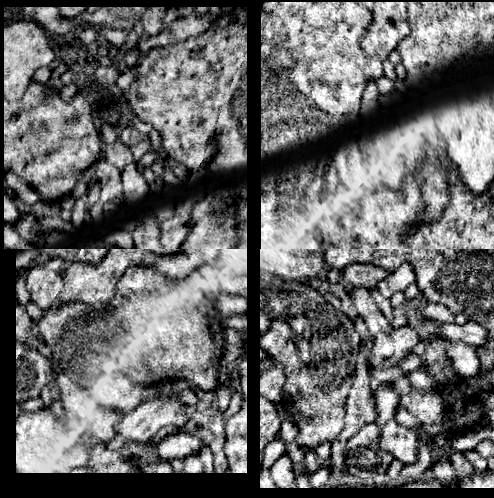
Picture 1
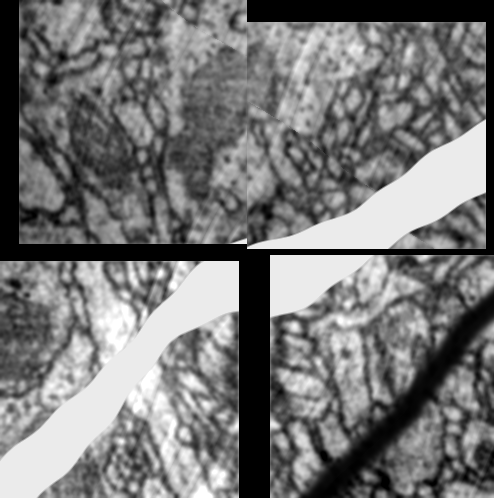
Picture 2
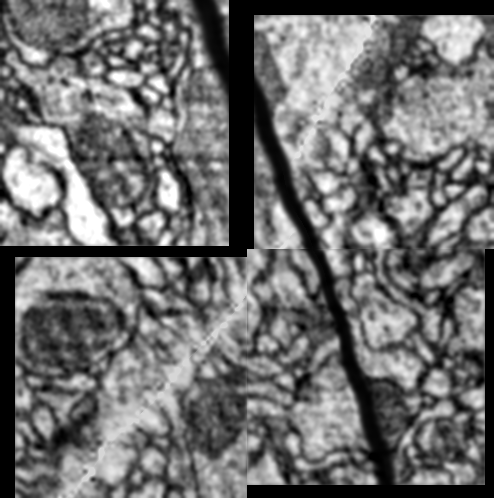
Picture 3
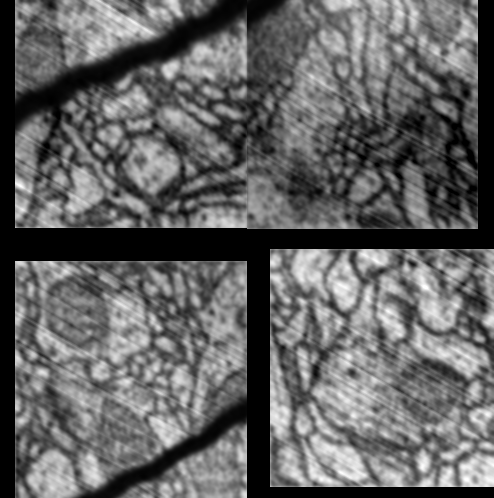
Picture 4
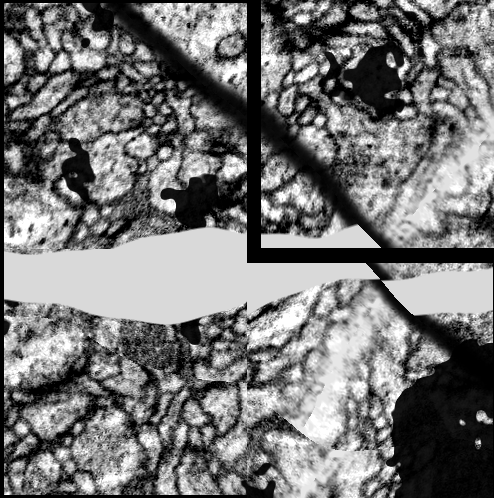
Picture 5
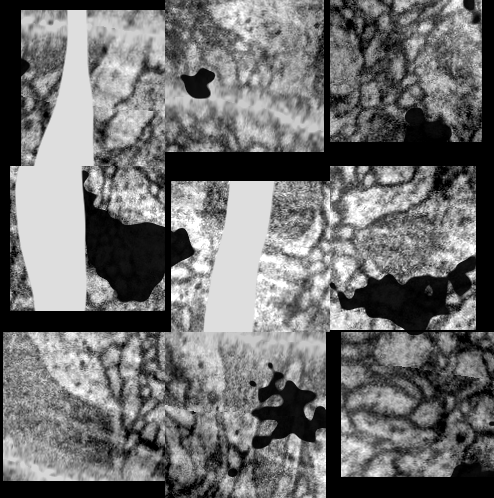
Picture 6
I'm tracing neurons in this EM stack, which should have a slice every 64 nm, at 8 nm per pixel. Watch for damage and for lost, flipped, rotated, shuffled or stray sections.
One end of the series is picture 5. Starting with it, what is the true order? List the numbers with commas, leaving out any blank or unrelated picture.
5, 2, 4, 6, 3, 1

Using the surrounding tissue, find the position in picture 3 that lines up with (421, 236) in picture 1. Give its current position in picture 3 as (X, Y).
(134, 272)

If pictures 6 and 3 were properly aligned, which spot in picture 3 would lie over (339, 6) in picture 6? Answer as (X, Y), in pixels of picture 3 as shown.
(321, 354)

